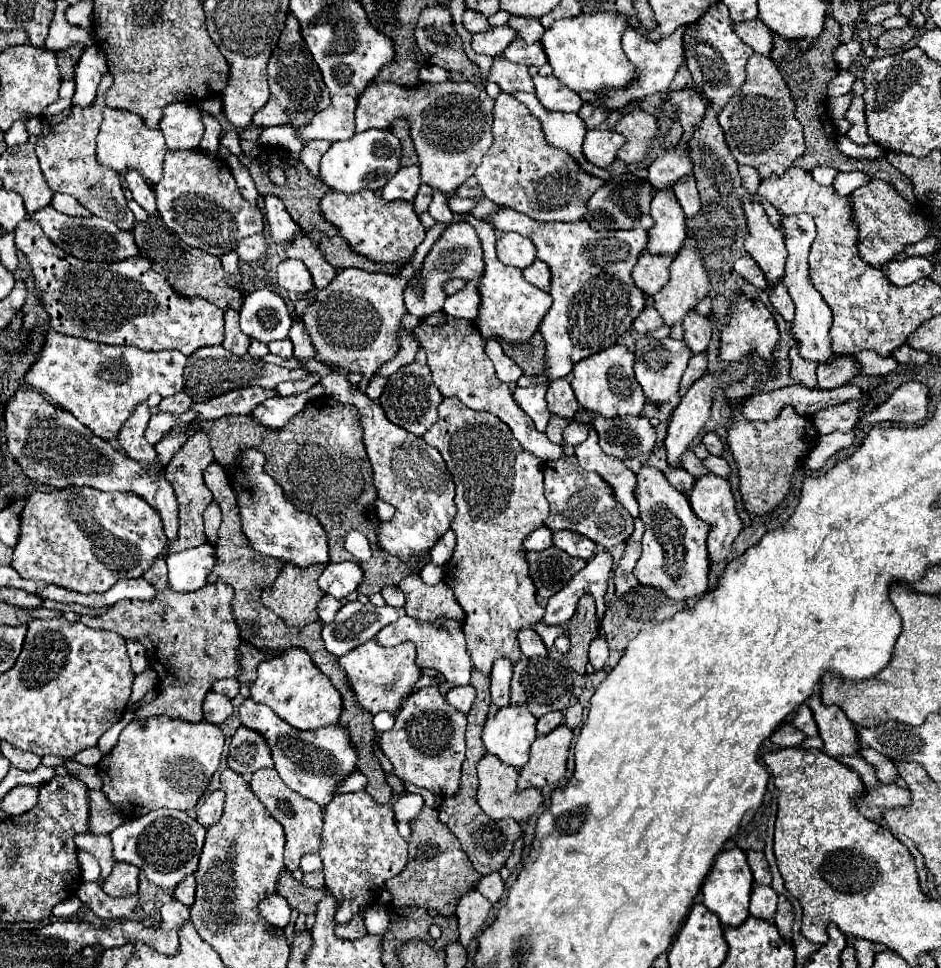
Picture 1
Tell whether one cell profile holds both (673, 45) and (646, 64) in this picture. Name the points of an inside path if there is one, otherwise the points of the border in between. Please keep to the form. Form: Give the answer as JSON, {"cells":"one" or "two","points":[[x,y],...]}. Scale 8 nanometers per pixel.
{"cells":"one","points":[[657,55]]}

